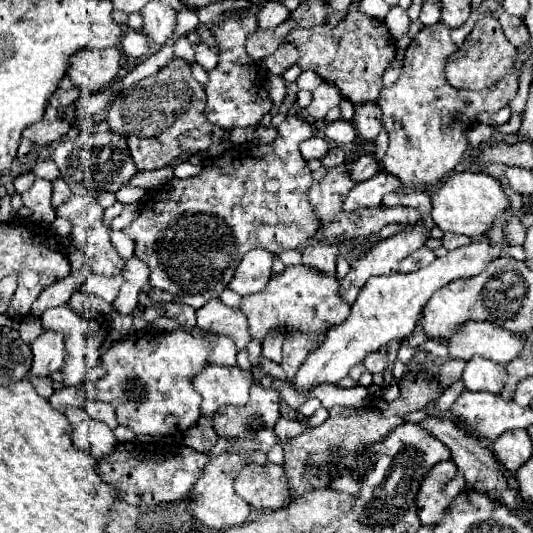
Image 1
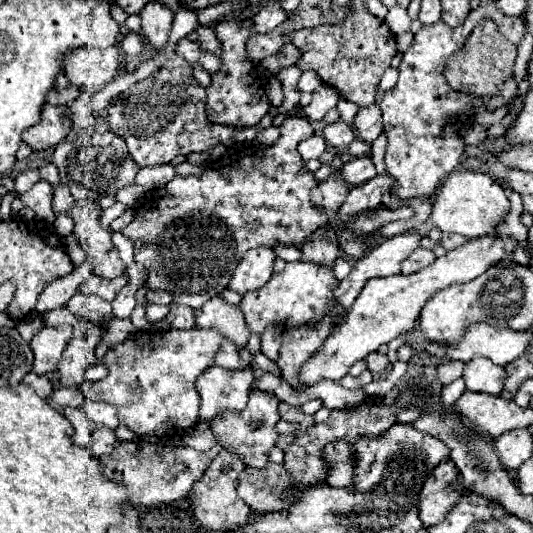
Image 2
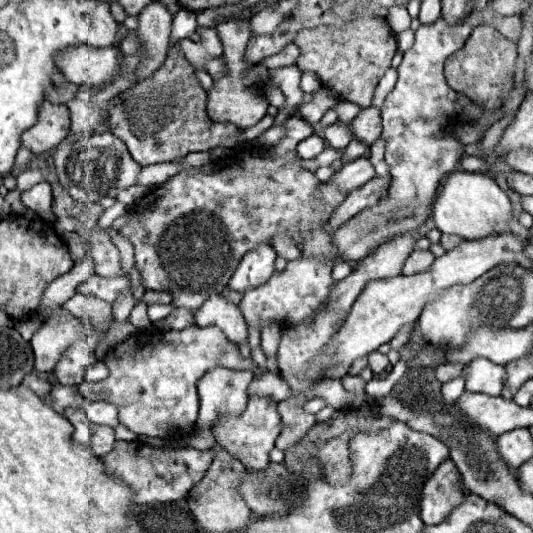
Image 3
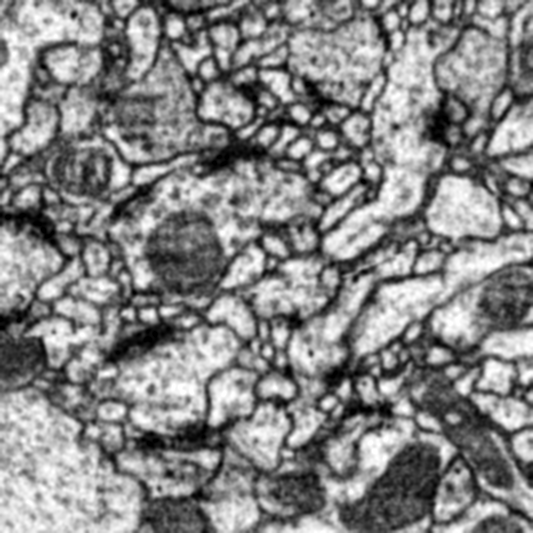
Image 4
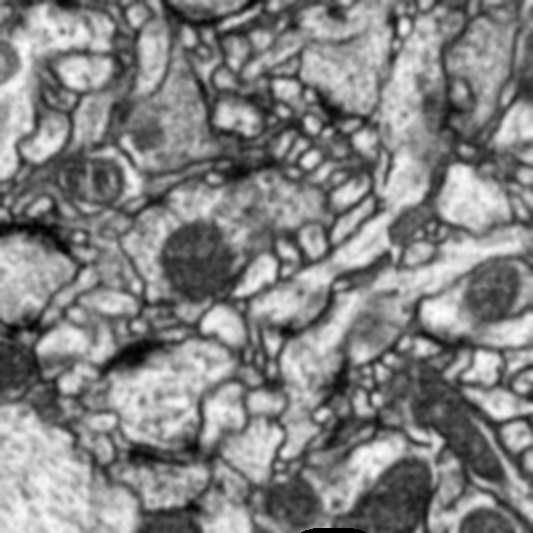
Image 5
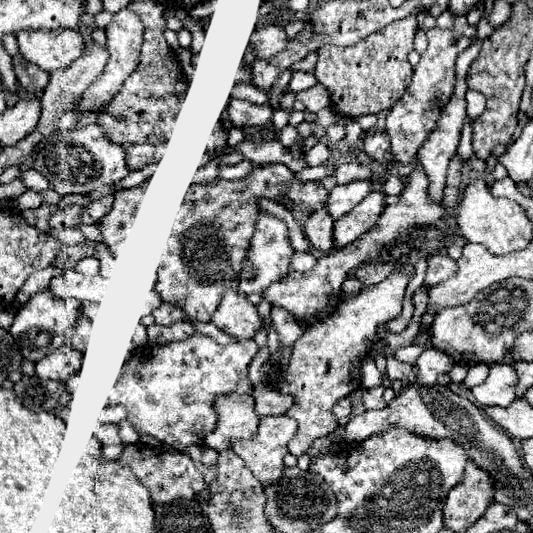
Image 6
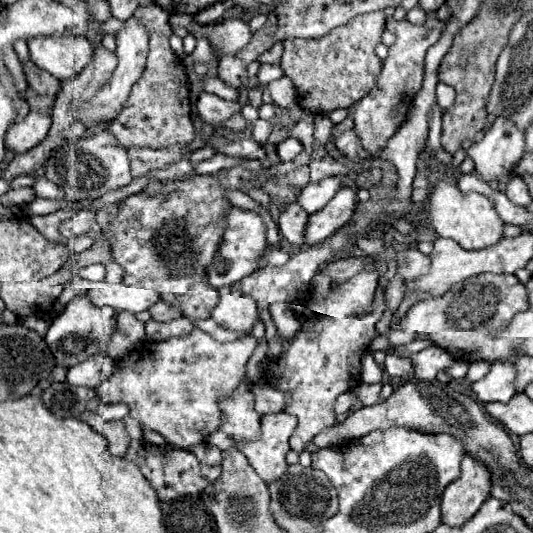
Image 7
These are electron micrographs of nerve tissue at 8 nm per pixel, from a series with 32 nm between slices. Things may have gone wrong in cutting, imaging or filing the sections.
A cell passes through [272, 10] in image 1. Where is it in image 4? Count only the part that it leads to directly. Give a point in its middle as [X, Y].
[252, 26]

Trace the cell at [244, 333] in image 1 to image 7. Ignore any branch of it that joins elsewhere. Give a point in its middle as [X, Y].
[238, 311]

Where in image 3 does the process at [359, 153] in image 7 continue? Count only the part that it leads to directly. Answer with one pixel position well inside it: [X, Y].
[367, 127]

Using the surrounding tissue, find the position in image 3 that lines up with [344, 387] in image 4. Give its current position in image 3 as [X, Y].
[334, 388]

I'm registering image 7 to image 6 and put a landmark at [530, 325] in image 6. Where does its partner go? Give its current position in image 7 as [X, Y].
[503, 320]

